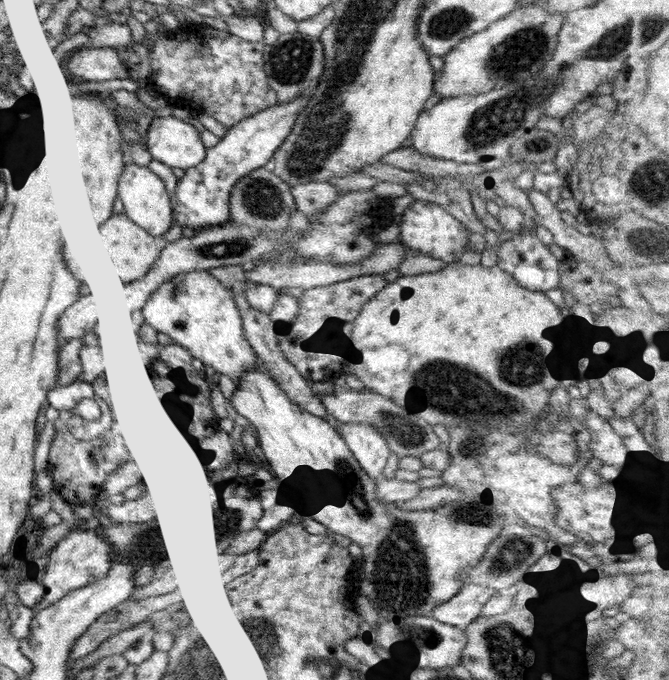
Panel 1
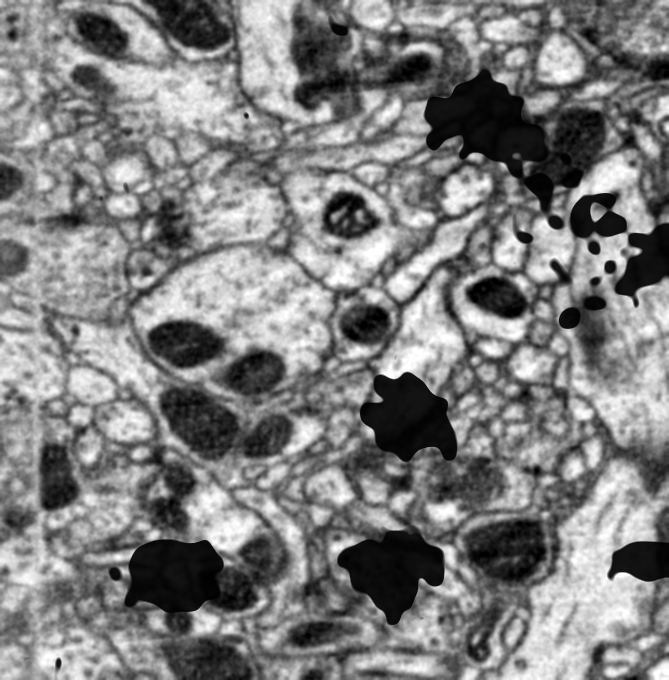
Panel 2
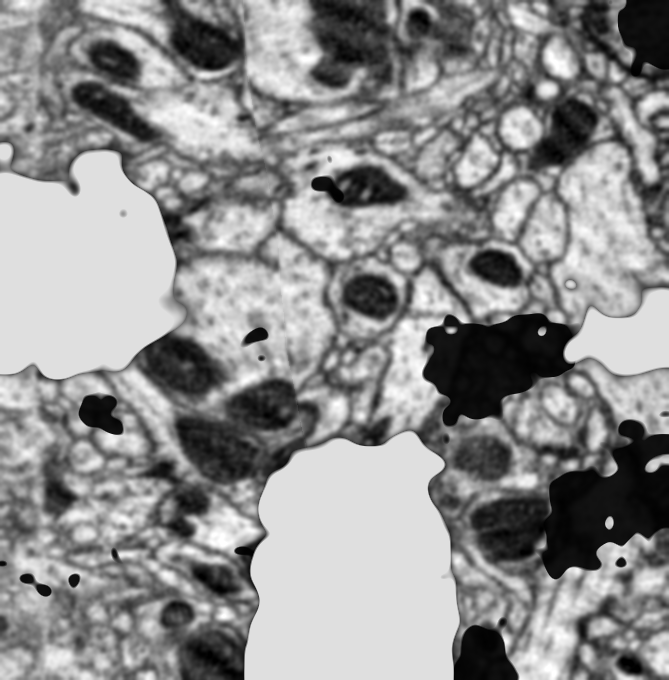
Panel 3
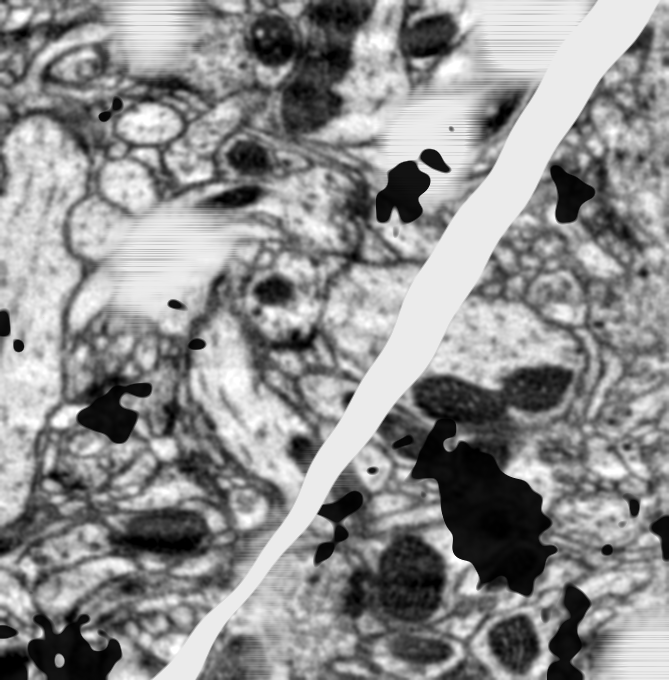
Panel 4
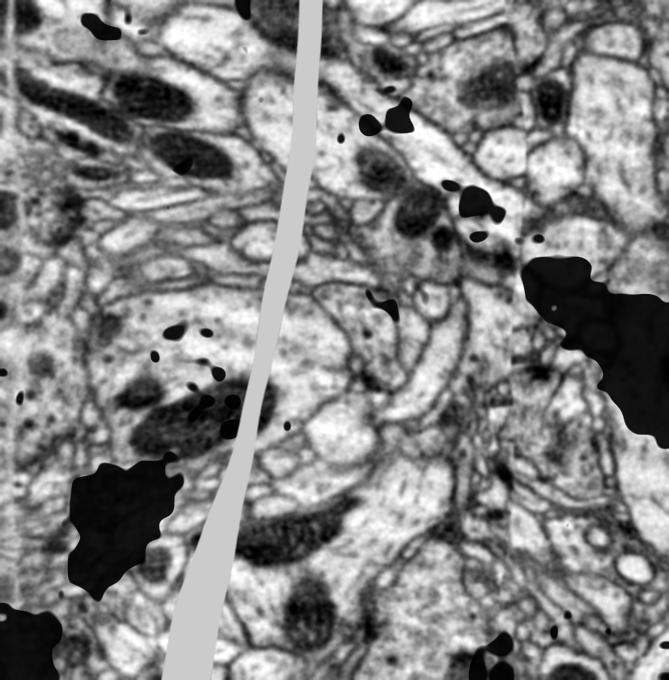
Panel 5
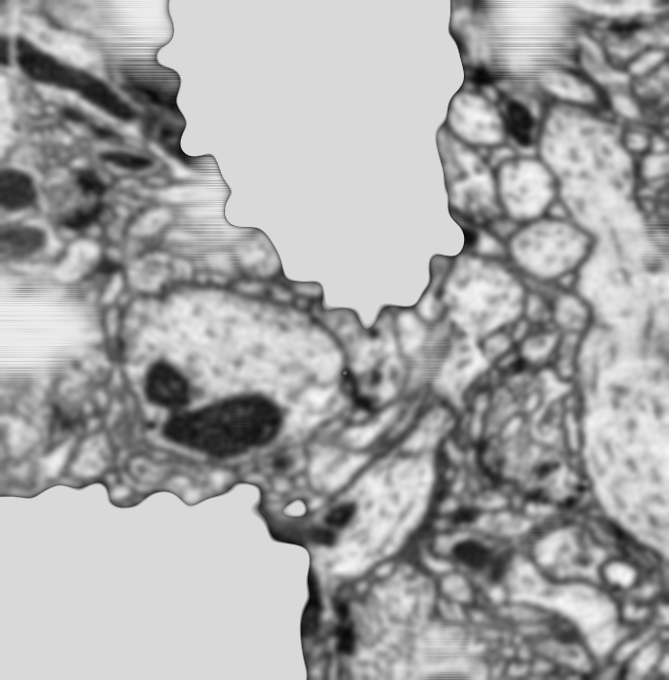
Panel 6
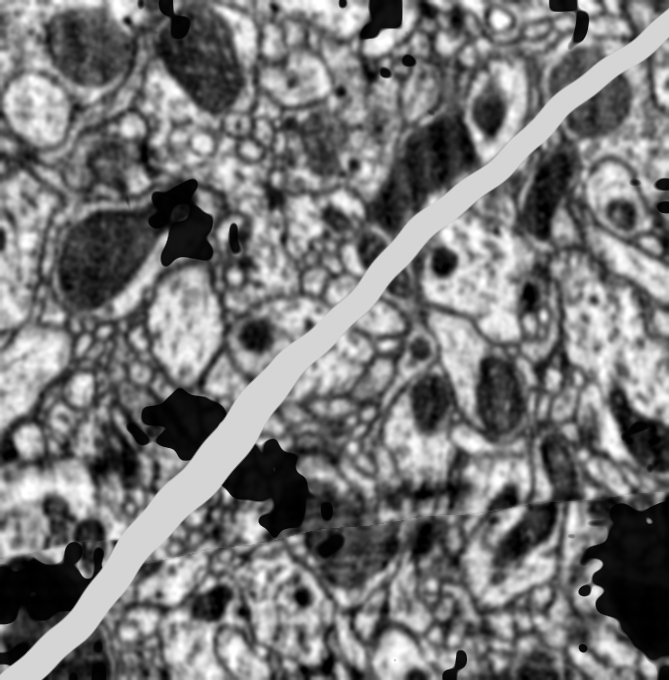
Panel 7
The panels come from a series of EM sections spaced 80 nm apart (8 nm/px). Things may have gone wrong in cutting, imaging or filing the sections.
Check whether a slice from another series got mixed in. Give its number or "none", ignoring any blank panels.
7

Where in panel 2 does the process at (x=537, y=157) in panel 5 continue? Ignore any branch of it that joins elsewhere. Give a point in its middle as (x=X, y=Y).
(x=510, y=246)

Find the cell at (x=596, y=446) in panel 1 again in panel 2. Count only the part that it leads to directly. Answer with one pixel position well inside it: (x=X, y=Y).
(x=126, y=421)

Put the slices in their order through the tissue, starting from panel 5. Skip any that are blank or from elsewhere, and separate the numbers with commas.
5, 6, 1, 4, 3, 2

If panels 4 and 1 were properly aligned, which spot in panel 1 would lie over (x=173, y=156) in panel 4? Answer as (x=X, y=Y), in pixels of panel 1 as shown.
(x=189, y=185)

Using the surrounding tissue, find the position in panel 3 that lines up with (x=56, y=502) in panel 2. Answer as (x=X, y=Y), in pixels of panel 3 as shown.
(x=57, y=506)

